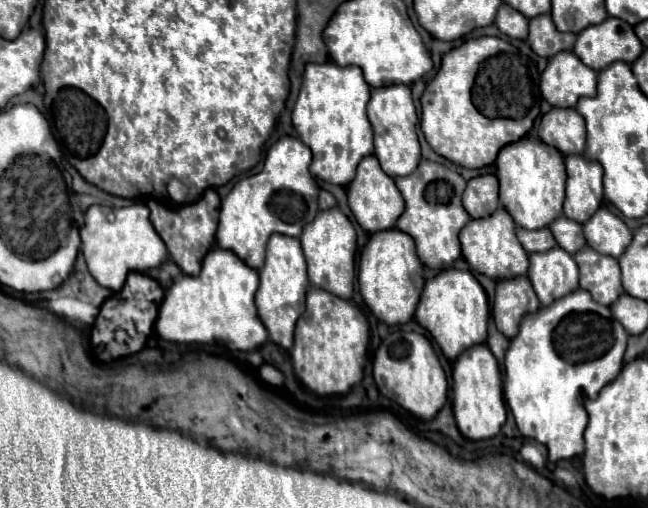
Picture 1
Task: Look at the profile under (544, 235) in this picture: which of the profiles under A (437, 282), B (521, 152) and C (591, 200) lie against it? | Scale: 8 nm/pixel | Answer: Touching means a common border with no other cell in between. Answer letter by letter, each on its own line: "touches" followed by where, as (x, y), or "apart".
A: apart
B: touches (532, 229)
C: apart

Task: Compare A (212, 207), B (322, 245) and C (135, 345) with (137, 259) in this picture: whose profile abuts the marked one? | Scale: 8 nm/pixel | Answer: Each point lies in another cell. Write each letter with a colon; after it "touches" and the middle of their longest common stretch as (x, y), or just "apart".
A: touches (155, 230)
B: apart
C: touches (126, 278)

